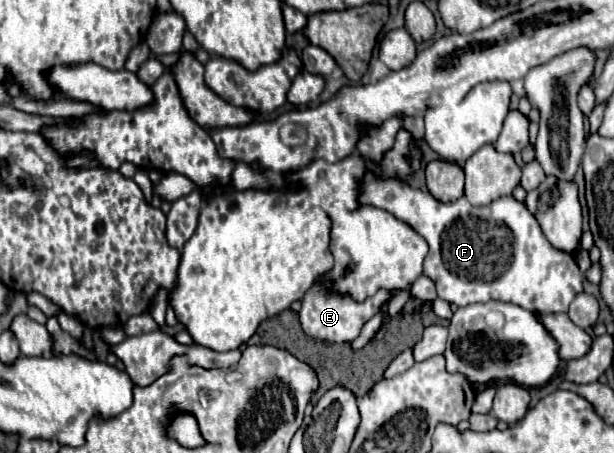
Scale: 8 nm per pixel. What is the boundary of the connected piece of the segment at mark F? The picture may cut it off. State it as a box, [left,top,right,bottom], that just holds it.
[359,170,583,314]

